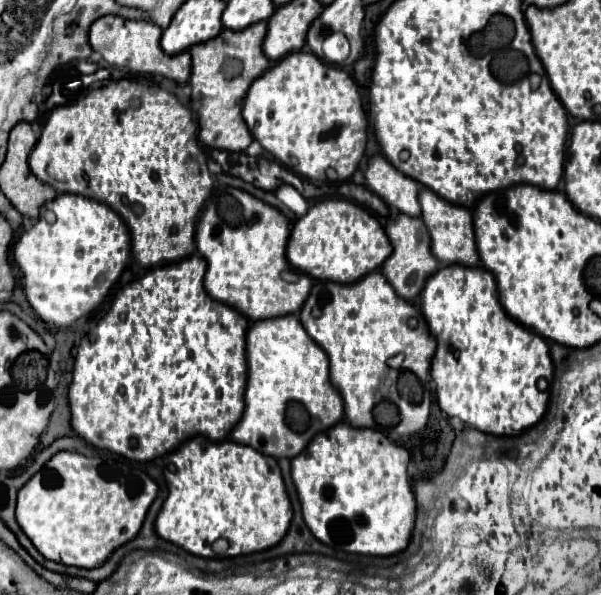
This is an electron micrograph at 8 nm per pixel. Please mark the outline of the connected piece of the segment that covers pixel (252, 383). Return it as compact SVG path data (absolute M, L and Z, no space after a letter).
M282 315L272 319L260 319L248 327L246 333L246 361L248 361L248 383L246 383L246 407L242 419L232 429L232 439L258 449L270 457L296 457L308 441L316 435L326 431L328 427L336 425L344 417L344 405L340 393L330 383L328 375L328 357L318 347L308 333L304 331L302 323L294 315Z

